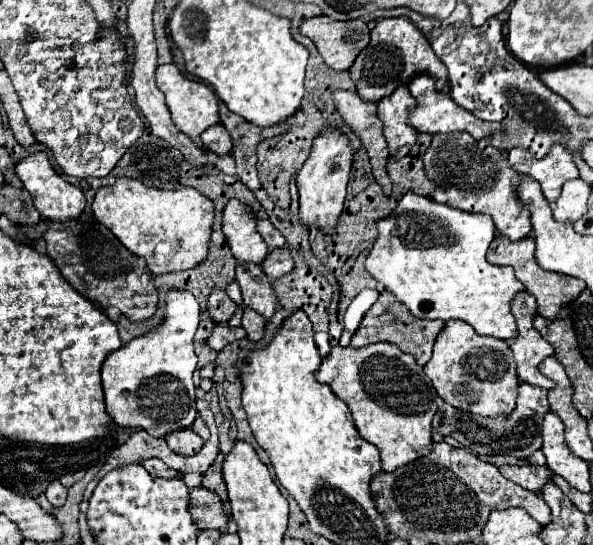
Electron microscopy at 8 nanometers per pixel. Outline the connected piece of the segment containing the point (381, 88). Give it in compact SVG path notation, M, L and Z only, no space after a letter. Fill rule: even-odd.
M403 17L377 21L375 29L371 31L371 43L359 53L349 73L363 101L379 101L383 99L383 95L391 95L399 85L409 85L417 73L433 77L437 91L443 91L447 85L447 67L433 53L423 33L409 19Z

